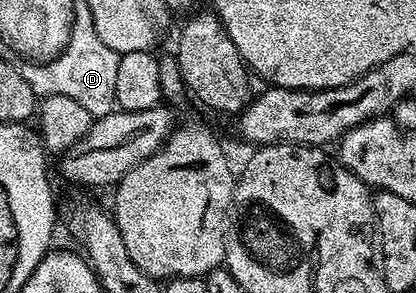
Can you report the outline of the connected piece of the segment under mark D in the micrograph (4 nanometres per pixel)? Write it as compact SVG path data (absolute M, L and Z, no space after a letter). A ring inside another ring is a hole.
M96 33L86 36L86 57L80 57L80 61L58 61L52 67L44 67L44 69L28 67L23 78L30 83L31 89L38 97L50 94L67 95L70 99L77 99L94 119L112 113L117 106L115 80L118 79L120 54L112 57L115 52L108 53L110 47L105 45L100 48L100 53L96 53L96 40L98 40ZM88 49L92 49L92 57L88 57Z

